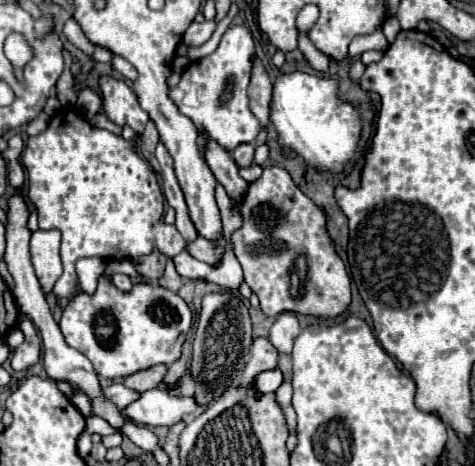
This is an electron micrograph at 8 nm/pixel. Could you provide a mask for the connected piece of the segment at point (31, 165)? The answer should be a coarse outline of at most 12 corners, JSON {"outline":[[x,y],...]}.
{"outline":[[61,107],[19,157],[39,229],[77,259],[135,261],[163,201],[129,141]]}

